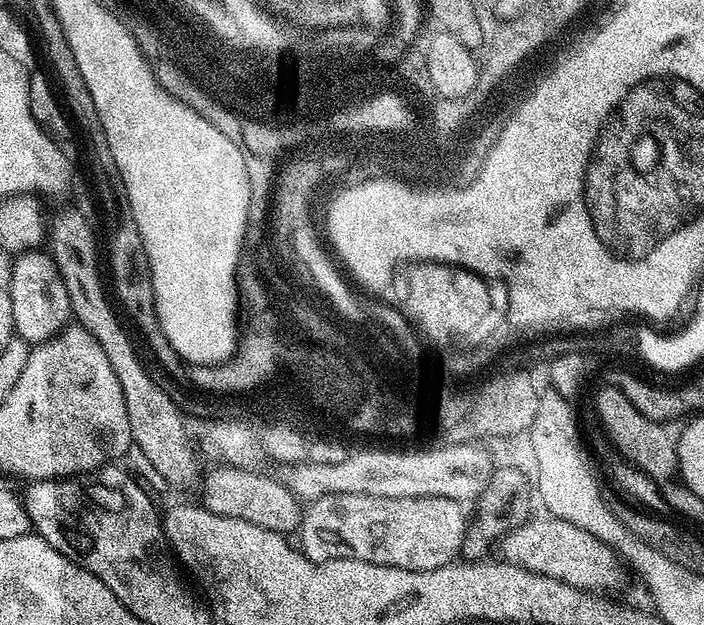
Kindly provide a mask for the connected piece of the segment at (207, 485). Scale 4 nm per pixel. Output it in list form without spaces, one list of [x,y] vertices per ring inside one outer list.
[[[212,466],[216,468],[207,469],[202,480],[204,507],[210,509],[214,514],[222,514],[226,518],[238,518],[242,522],[254,522],[254,526],[262,526],[266,530],[275,532],[288,532],[299,529],[302,515],[302,504],[295,494],[279,479],[274,480],[270,476],[259,476],[252,468],[234,468],[231,466]]]

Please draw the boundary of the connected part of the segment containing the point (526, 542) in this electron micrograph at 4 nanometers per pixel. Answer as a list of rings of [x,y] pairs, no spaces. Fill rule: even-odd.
[[[549,514],[544,518],[529,518],[503,536],[498,549],[507,563],[593,594],[608,594],[611,588],[619,586],[622,560],[610,546],[594,538],[594,534],[582,530],[582,526],[574,526],[572,519],[560,519]]]

